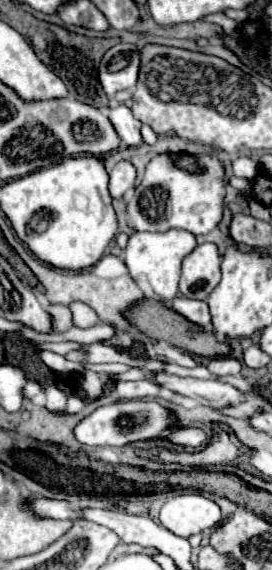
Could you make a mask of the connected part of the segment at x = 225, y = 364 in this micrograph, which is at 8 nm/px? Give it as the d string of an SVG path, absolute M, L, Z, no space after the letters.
M228 355L228 357L214 357L214 359L210 359L208 369L210 369L214 375L220 375L220 377L240 375L242 363L240 363L236 357L230 357L230 355Z

